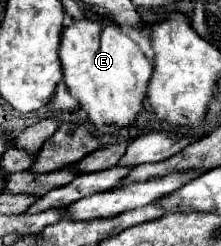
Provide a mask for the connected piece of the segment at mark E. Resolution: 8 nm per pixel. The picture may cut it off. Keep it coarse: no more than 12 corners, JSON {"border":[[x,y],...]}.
{"border":[[74,20],[60,60],[100,132],[136,122],[152,64],[120,26]]}

